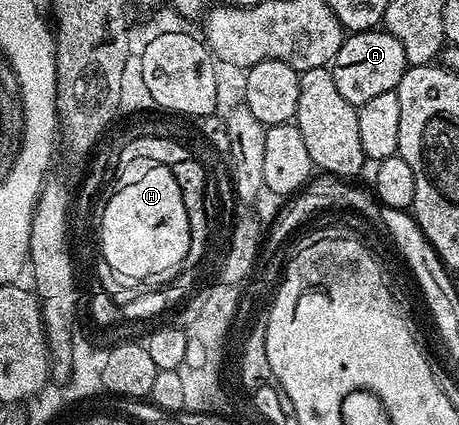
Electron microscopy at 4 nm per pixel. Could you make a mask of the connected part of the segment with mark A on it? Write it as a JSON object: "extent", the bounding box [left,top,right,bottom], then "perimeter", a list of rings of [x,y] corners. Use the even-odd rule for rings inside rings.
{"extent":[331,29,408,108],"perimeter":[[[374,29],[346,34],[339,53],[335,53],[331,70],[335,77],[335,89],[339,89],[339,97],[358,108],[371,101],[371,97],[379,97],[379,93],[396,91],[408,66],[407,53],[400,41],[390,31]]]}

